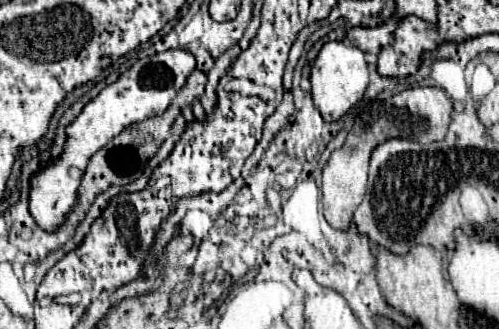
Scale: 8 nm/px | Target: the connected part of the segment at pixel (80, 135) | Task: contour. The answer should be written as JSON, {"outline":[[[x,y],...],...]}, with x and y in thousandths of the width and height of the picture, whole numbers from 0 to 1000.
{"outline":[[[333,152],[325,164],[281,176],[261,213],[240,225],[228,255],[212,261],[188,304],[180,304],[164,328],[152,365],[132,383],[128,462],[116,480],[100,480],[80,498],[80,511],[60,541],[56,638],[80,693],[112,699],[124,681],[128,650],[144,638],[180,474],[212,444],[253,383],[329,340],[349,286],[369,261],[389,201],[389,170],[369,152]]]}

